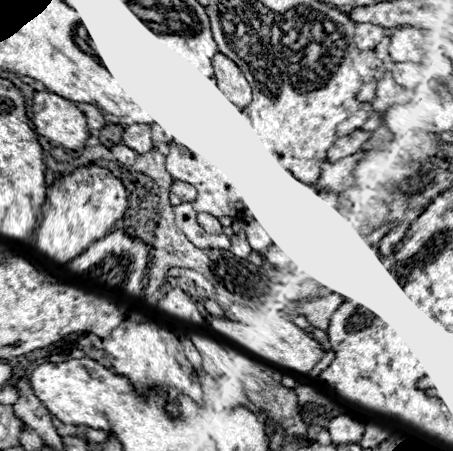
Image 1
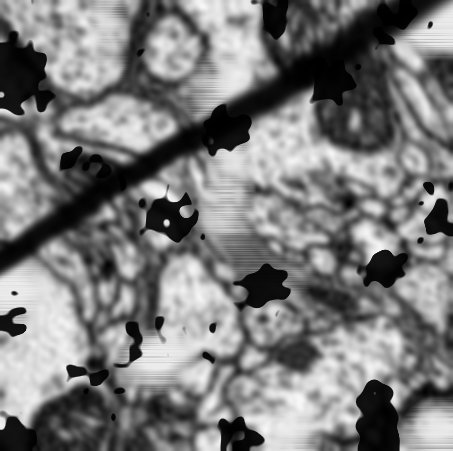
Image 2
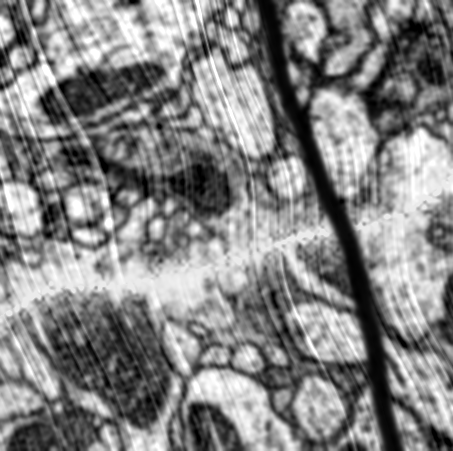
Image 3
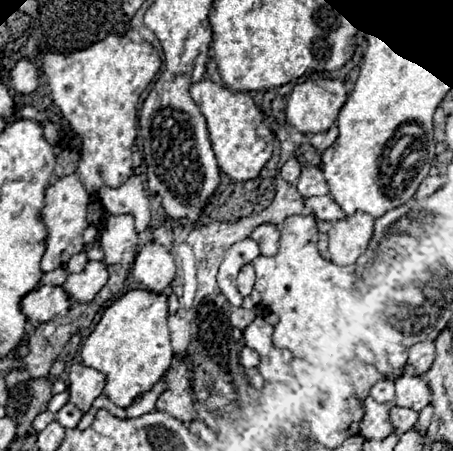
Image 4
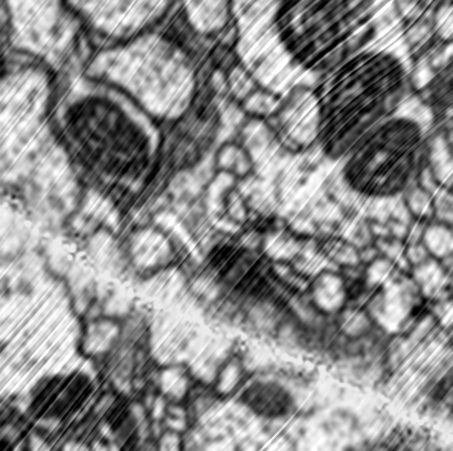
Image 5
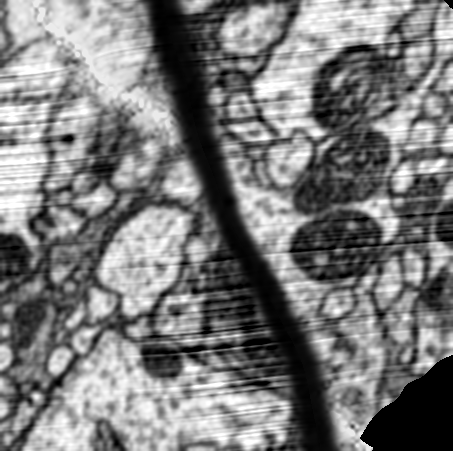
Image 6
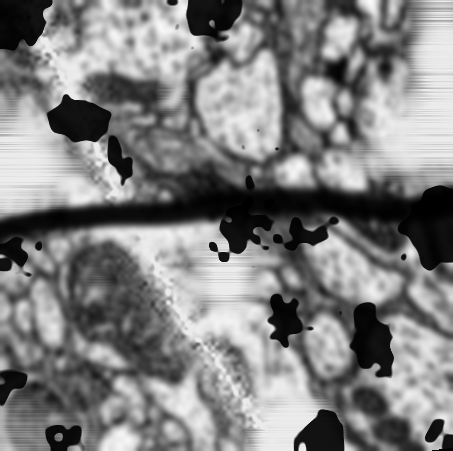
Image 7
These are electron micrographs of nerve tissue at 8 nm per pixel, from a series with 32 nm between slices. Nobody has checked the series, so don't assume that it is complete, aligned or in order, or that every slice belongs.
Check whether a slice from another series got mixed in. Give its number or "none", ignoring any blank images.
none

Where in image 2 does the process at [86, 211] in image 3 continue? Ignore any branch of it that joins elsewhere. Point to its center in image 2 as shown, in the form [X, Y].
[323, 260]

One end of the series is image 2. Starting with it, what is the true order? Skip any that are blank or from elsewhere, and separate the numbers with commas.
2, 6, 5, 4, 1, 7, 3

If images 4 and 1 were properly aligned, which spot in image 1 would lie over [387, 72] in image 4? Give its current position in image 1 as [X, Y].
[22, 49]

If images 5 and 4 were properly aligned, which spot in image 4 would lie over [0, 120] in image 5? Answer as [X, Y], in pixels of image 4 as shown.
[97, 75]

